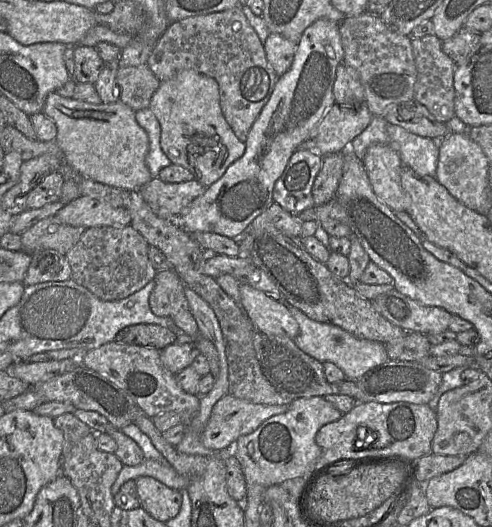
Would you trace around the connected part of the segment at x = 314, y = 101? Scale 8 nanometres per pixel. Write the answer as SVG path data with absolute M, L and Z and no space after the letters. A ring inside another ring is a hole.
M322 18L305 29L297 43L290 69L278 78L269 101L261 110L248 133L244 142L244 154L227 168L220 179L206 187L204 193L194 199L177 218L177 223L186 232L209 232L236 238L273 203L275 182L282 175L291 155L317 126L329 108L336 104L333 95L336 69L344 61L339 25L340 23Z

